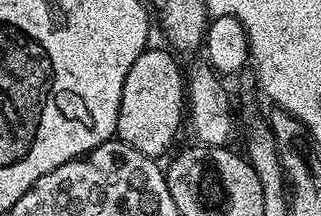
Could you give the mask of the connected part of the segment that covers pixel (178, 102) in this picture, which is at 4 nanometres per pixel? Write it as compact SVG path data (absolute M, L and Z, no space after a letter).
M167 48L164 49L145 49L134 67L130 67L122 87L122 103L116 124L116 137L119 140L142 155L155 159L162 158L163 153L175 143L180 120L186 117L186 77L182 65L180 69L175 61L177 58Z

